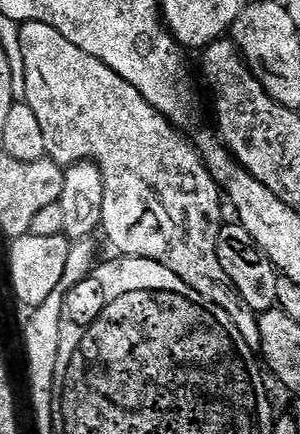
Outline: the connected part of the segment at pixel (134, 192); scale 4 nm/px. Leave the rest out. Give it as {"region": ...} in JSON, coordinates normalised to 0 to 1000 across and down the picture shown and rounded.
{"region":[[[77,51],[63,58],[60,71],[67,74],[67,120],[80,120],[80,203],[87,205],[80,233],[107,249],[107,258],[120,258],[120,276],[133,276],[133,297],[147,304],[153,362],[210,387],[253,380],[260,373],[313,373],[333,387],[333,406],[347,406],[347,488],[340,491],[337,537],[343,541],[353,537],[357,553],[393,574],[397,588],[427,594],[490,594],[510,604],[530,604],[547,618],[560,618],[560,627],[587,627],[587,636],[600,636],[600,645],[613,645],[613,654],[627,654],[653,673],[667,673],[667,682],[707,691],[707,700],[747,710],[747,719],[760,719],[760,728],[773,728],[787,756],[800,756],[823,781],[857,781],[853,717],[827,710],[813,682],[800,682],[787,654],[773,654],[773,645],[760,645],[760,627],[747,627],[743,613],[733,611],[727,539],[747,518],[747,505],[740,505],[747,449],[707,415],[707,406],[643,325],[630,316],[617,318],[607,311],[617,306],[577,281],[563,281],[543,263],[520,258],[520,249],[507,249],[507,240],[493,240],[493,230],[480,230],[480,221],[467,221],[467,212],[453,212],[453,203],[440,203],[440,194],[427,194],[427,184],[413,184],[397,171],[373,166],[373,157],[360,157],[360,147],[320,138],[320,129],[293,129],[293,120],[253,111],[253,101],[240,101],[240,92],[213,92],[213,83],[200,83],[200,74],[187,74],[187,65],[130,51]]]}

